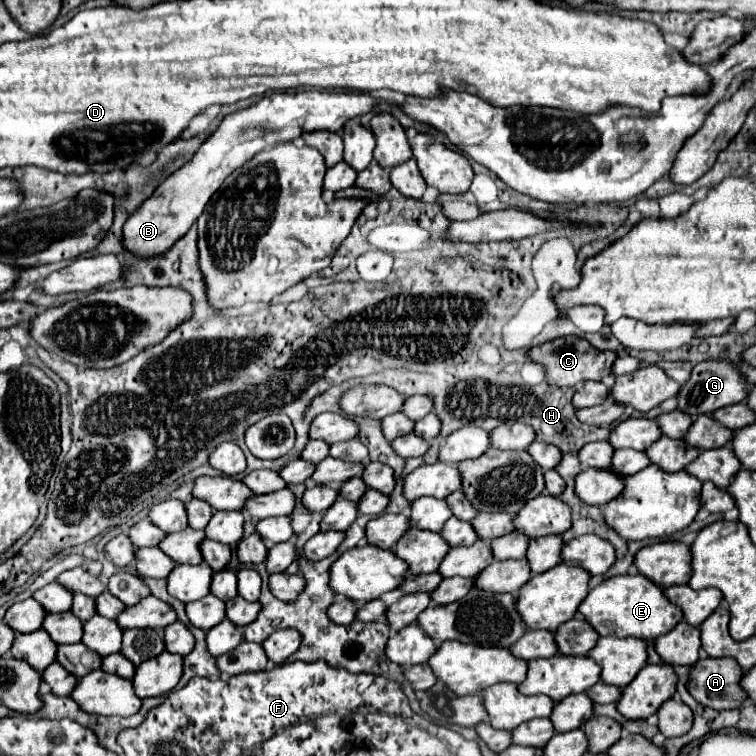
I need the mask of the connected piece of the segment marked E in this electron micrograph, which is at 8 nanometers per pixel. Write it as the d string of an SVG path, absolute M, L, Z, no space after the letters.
M620 575L604 579L600 585L590 589L578 611L598 631L598 635L638 639L656 639L672 631L672 627L676 627L676 623L682 619L680 607L672 605L664 597L662 587L656 587L644 575Z

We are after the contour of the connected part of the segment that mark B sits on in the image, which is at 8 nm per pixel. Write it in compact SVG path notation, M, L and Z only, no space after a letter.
M298 91L298 93L268 93L258 103L230 113L222 119L216 131L200 145L194 157L174 171L164 183L156 187L150 199L146 199L138 211L130 215L124 225L124 245L128 251L140 257L162 255L172 243L176 243L192 223L202 215L208 199L220 189L224 179L238 167L250 161L256 153L278 143L288 143L306 131L340 131L348 119L360 119L372 107L376 99L368 93L334 93L334 91Z

